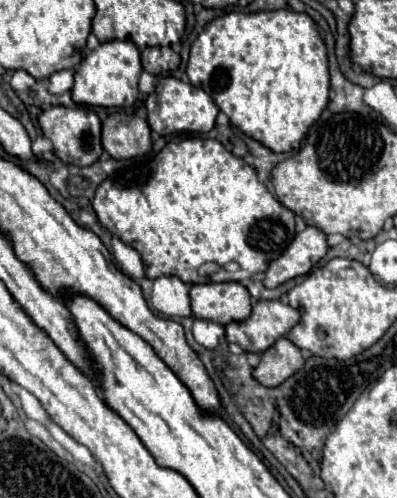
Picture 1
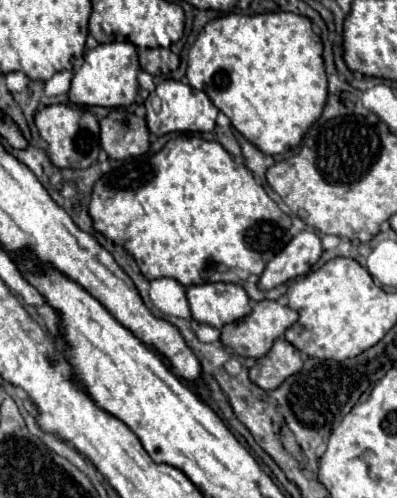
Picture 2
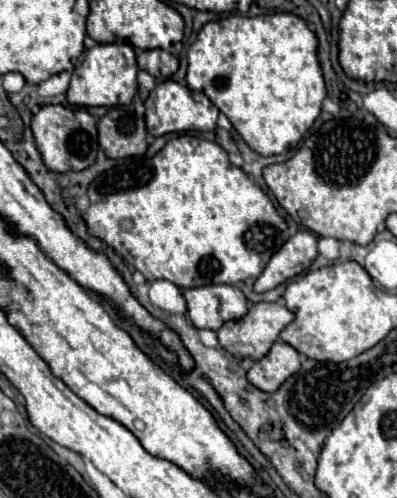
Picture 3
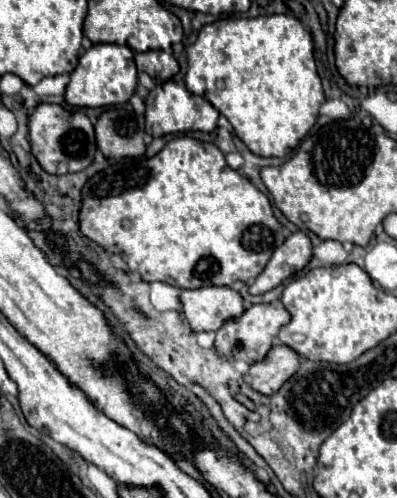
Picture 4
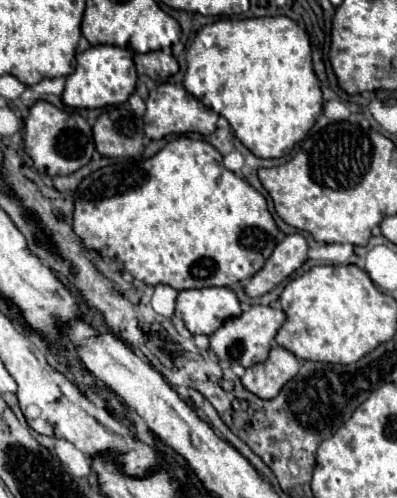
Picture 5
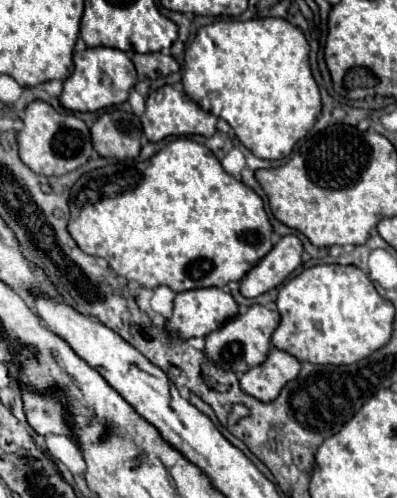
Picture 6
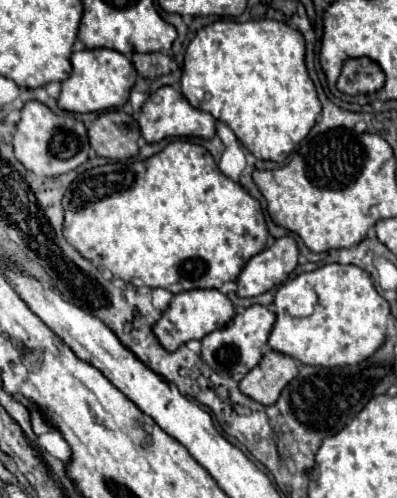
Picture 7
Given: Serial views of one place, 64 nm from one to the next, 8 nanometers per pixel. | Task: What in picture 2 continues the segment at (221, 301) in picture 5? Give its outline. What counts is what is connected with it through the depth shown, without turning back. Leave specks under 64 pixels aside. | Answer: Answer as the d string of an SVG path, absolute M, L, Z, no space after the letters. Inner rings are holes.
M216 282L188 286L186 296L192 310L192 320L212 328L222 328L224 324L242 320L250 312L248 294L238 284Z

